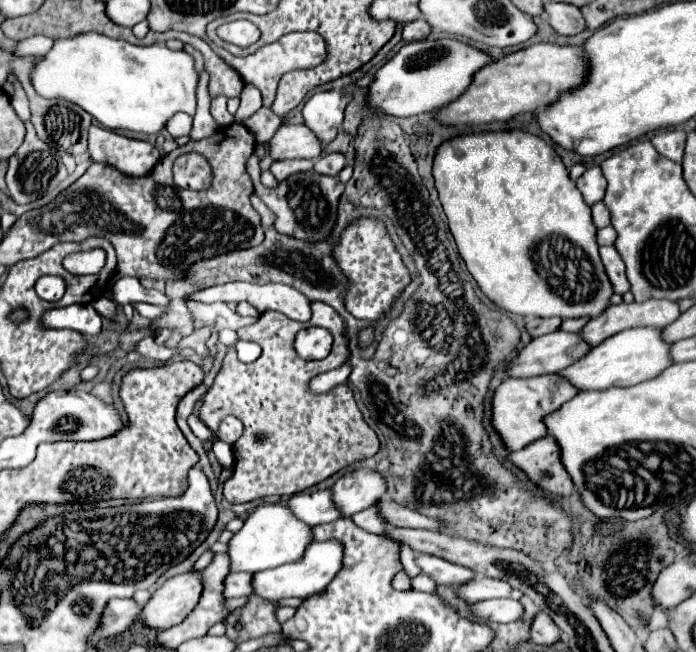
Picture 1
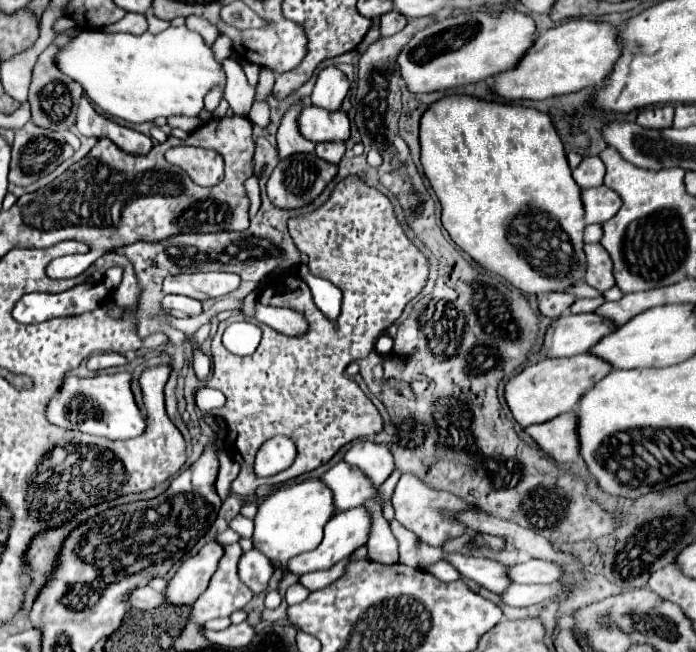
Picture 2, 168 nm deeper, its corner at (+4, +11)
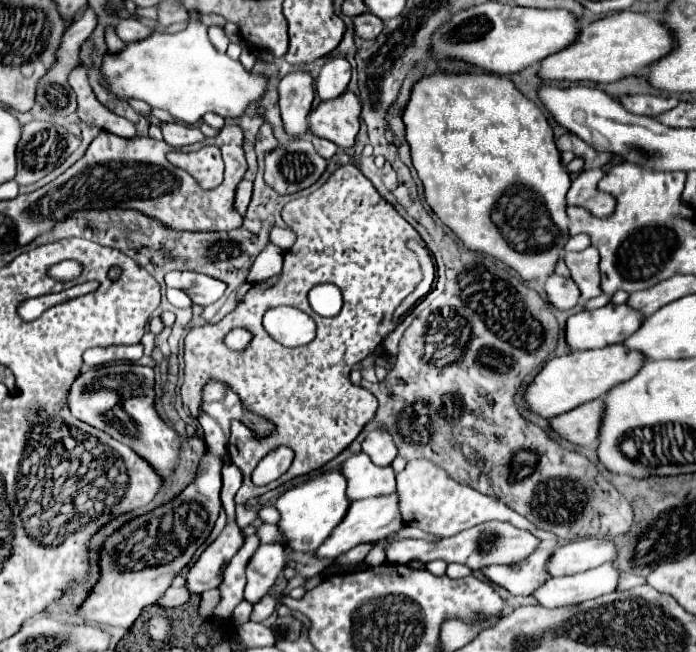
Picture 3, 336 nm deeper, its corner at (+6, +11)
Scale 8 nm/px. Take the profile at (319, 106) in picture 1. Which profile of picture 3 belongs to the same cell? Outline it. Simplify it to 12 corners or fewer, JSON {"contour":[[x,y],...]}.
{"contour":[[330,59],[318,79],[322,101],[336,99],[350,83],[350,63]]}

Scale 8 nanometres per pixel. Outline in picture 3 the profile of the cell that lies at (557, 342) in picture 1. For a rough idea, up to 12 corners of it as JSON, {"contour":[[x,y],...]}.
{"contour":[[628,305],[580,311],[566,323],[574,351],[622,343],[642,323]]}

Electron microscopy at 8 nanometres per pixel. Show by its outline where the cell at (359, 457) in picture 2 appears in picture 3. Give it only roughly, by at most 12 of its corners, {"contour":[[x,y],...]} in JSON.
{"contour":[[372,431],[362,441],[374,465],[388,467],[396,447],[386,431]]}

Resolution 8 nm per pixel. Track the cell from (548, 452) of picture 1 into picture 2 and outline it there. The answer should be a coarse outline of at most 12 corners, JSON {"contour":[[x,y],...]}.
{"contour":[[558,415],[526,433],[558,463],[580,457],[578,415]]}

